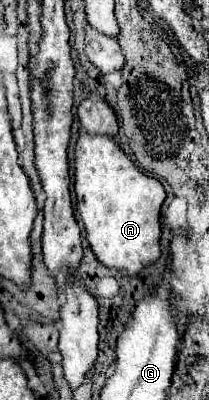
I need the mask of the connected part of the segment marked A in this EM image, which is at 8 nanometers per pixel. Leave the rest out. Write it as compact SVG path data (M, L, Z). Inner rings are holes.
M87 132L79 136L75 146L75 194L87 240L105 266L123 268L129 276L137 276L143 266L159 258L159 210L165 188L157 178L139 172L115 138Z

